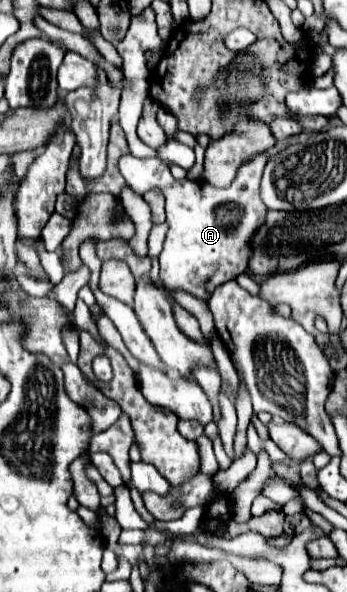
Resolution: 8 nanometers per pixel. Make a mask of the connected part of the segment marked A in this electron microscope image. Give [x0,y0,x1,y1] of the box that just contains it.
[119,138,299,302]

